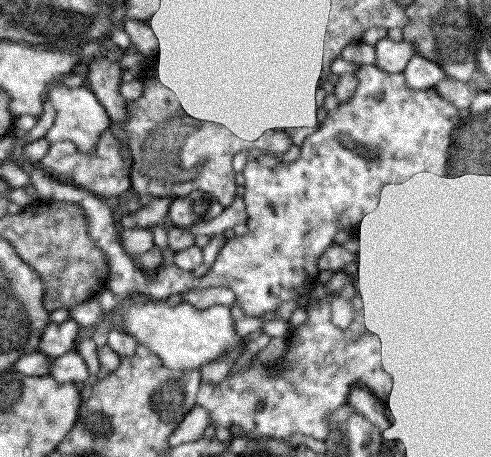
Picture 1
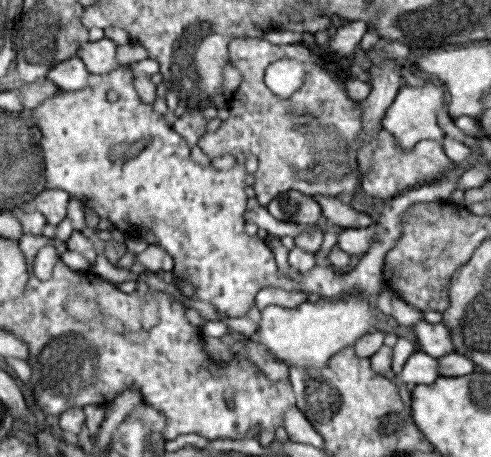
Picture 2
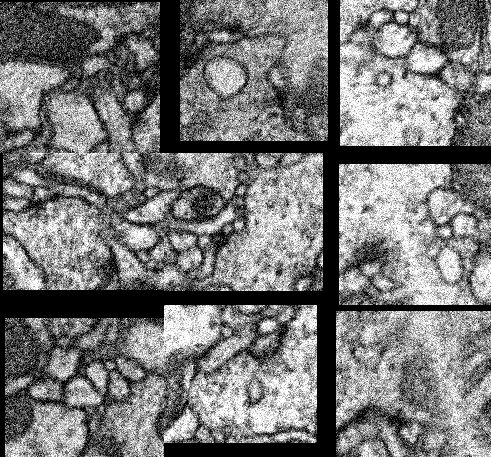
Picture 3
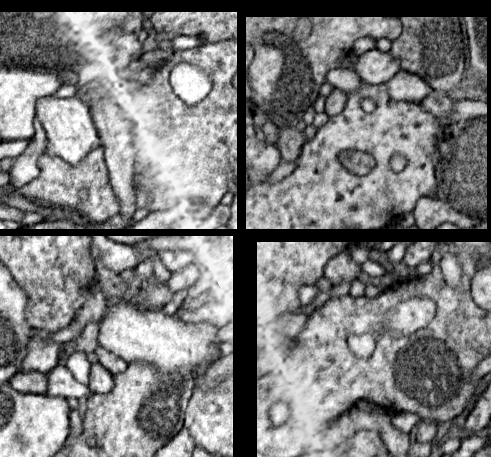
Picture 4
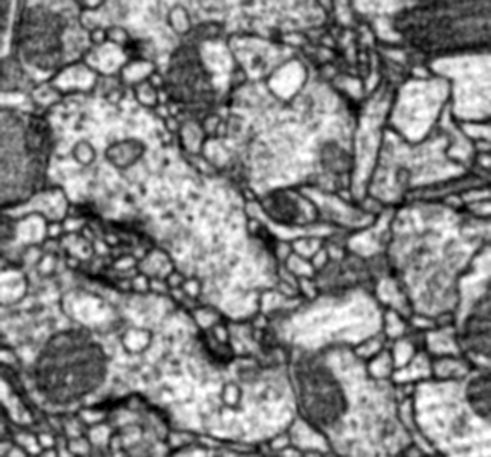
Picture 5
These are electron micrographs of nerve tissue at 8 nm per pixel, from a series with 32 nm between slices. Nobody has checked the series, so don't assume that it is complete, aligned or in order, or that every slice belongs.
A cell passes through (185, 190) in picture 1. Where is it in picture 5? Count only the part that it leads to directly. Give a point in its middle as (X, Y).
(280, 144)

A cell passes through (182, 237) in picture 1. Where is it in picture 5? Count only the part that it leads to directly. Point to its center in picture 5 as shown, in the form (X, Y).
(306, 249)

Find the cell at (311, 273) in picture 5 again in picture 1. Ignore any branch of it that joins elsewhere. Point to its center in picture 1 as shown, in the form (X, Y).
(190, 257)

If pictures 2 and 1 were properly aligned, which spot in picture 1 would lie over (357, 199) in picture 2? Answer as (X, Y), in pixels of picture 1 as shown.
(133, 199)

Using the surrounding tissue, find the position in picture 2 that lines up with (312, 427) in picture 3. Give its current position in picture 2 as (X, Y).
(172, 431)

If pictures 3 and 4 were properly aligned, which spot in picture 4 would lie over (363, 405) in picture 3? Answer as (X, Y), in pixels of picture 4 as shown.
(358, 394)

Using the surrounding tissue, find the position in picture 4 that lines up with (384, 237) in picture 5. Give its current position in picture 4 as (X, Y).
(97, 252)

